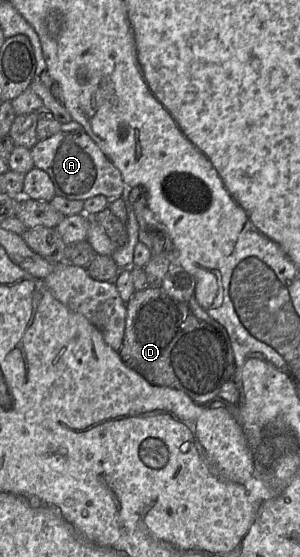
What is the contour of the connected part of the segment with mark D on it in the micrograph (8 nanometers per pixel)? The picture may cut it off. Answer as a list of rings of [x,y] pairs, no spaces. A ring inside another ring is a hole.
[[[149,287],[133,293],[126,305],[125,329],[121,349],[118,354],[121,361],[131,370],[142,376],[147,382],[155,386],[165,386],[180,390],[187,394],[196,404],[203,405],[219,397],[221,386],[226,381],[233,381],[235,375],[235,362],[228,333],[223,337],[213,326],[205,324],[197,318],[186,302],[177,302],[168,297],[160,288]]]

